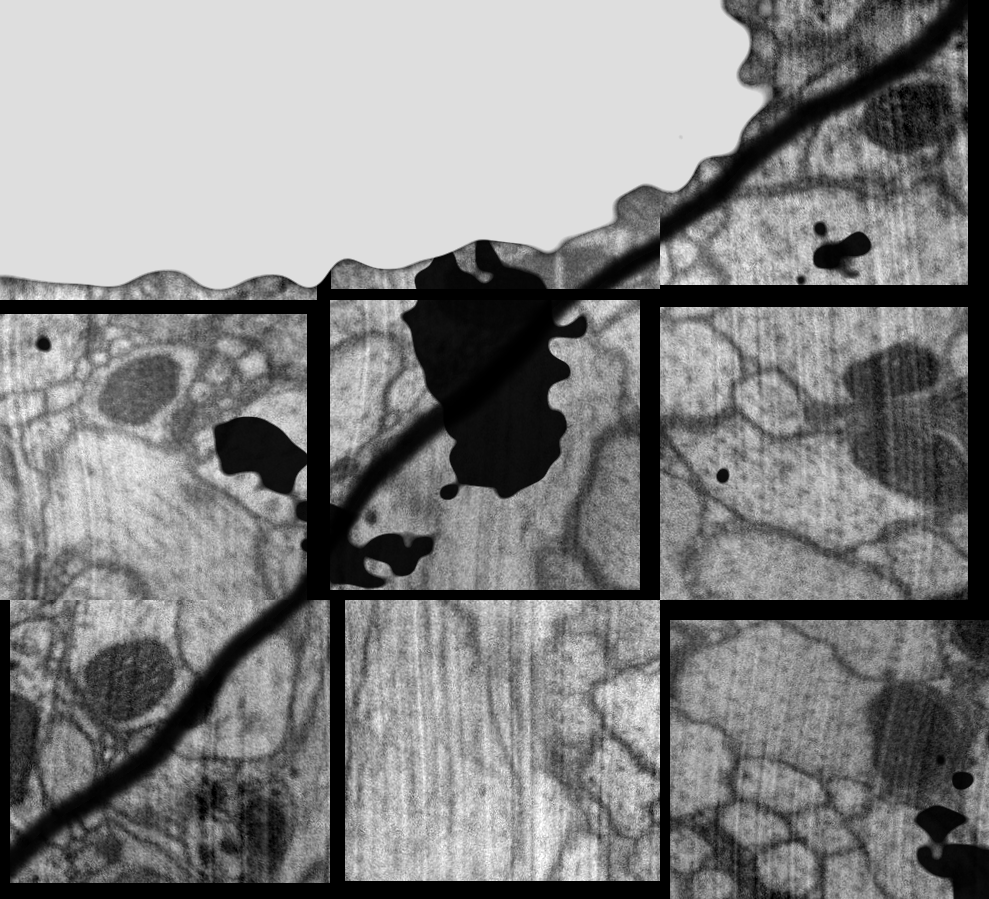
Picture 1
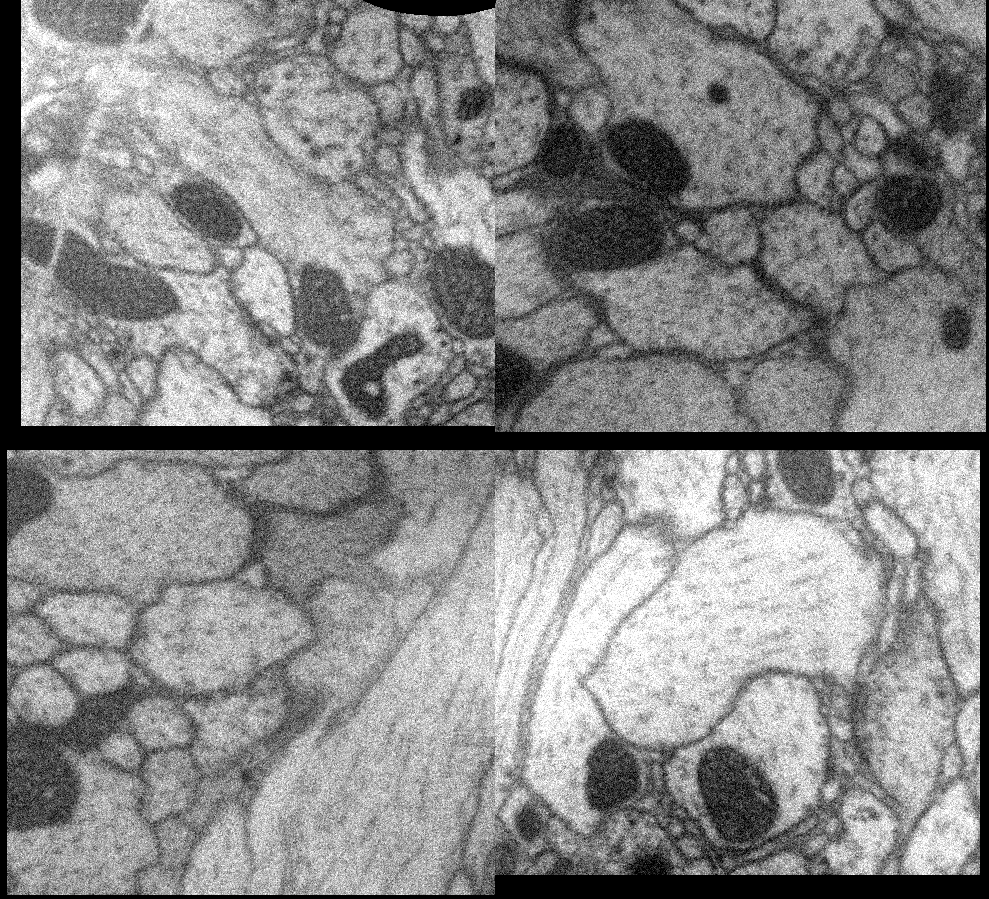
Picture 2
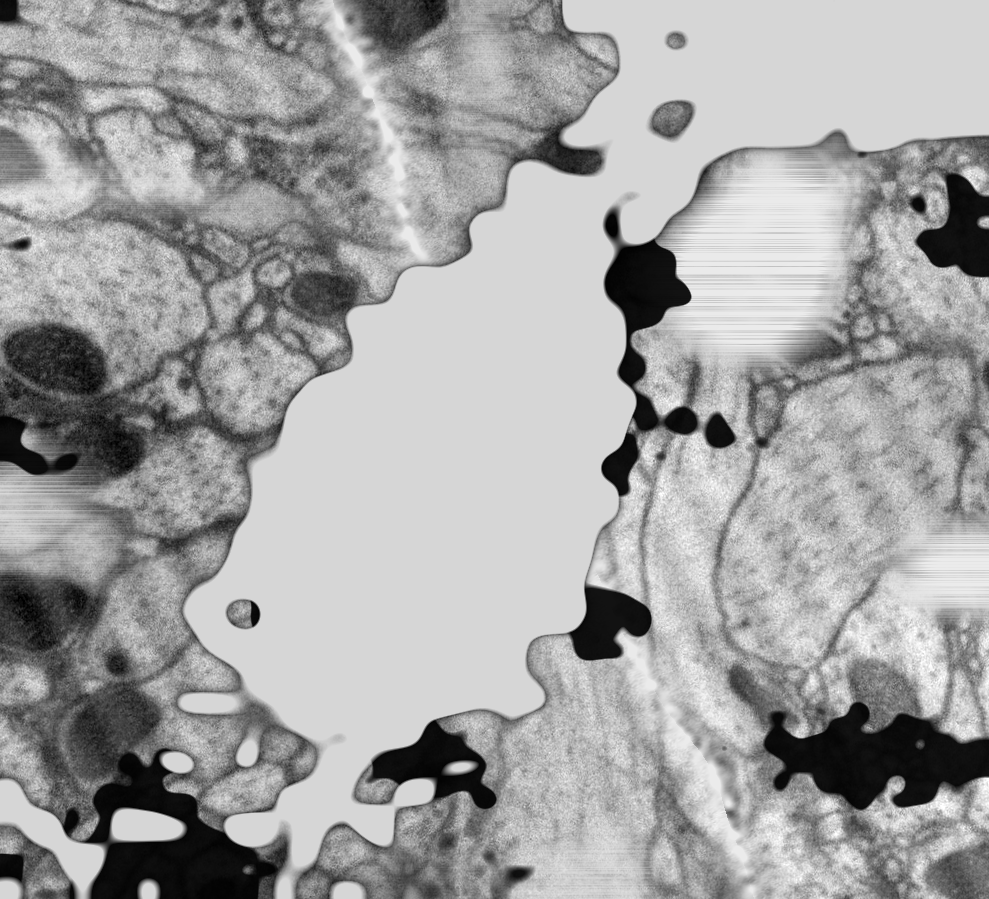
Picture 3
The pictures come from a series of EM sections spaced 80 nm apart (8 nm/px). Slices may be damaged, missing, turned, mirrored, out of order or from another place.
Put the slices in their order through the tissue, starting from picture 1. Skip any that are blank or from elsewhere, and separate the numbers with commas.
1, 2, 3

